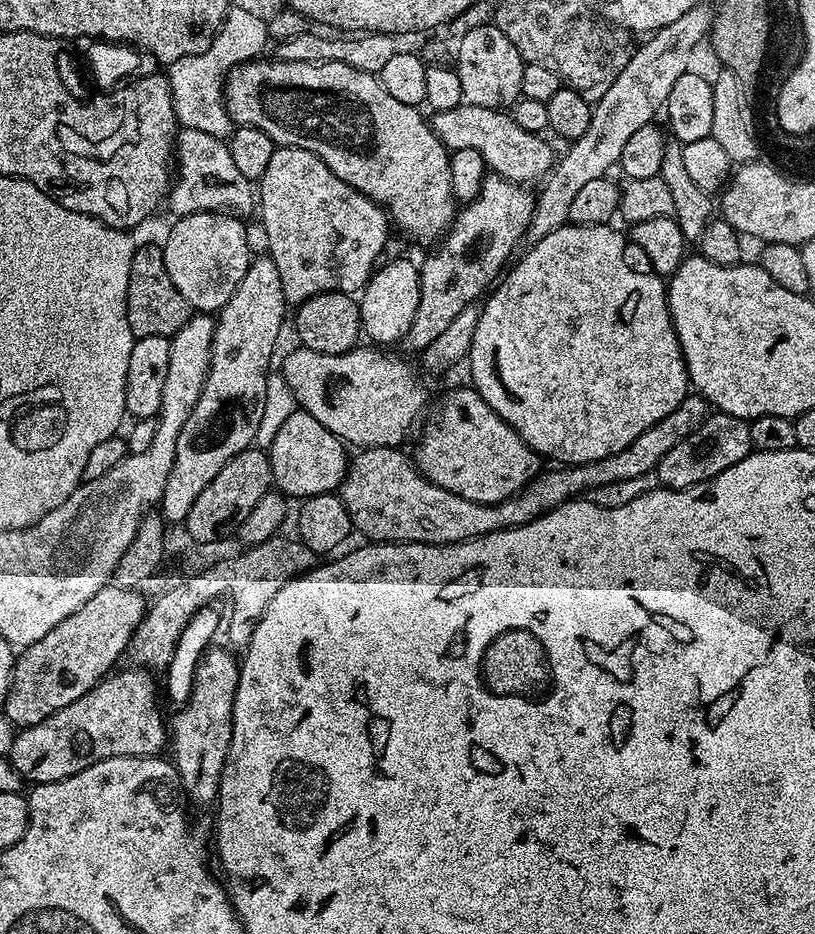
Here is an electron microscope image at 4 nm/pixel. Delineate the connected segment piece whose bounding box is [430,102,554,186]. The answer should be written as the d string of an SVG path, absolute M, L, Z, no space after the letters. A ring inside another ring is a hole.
M465 102L454 106L454 110L432 112L430 123L432 133L438 137L445 148L452 152L478 150L478 154L482 154L485 165L501 180L528 186L531 185L531 180L539 181L553 167L552 148L543 140L545 137L522 129L512 114L499 108L474 106Z

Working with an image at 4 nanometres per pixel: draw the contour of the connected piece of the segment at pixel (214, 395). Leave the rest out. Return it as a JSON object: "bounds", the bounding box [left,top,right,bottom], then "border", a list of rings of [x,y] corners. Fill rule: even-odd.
{"bounds":[158,254,286,525],"border":[[[267,254],[257,255],[248,265],[230,302],[226,302],[226,306],[218,313],[208,381],[204,384],[194,410],[186,418],[182,434],[178,434],[174,466],[170,470],[170,478],[166,478],[164,493],[158,505],[159,515],[169,525],[183,525],[190,514],[190,506],[194,506],[194,498],[198,498],[198,494],[202,494],[202,490],[214,482],[218,470],[222,470],[230,458],[255,445],[265,407],[266,382],[272,368],[275,342],[286,328],[284,308],[286,301],[282,278],[272,257]],[[219,416],[224,419],[224,436],[214,437],[209,444],[192,444]]]}

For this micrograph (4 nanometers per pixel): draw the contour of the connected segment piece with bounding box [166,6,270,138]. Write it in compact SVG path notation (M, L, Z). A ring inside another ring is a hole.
M229 7L214 42L210 42L202 54L190 54L167 65L166 75L177 121L184 128L202 130L202 134L227 137L234 125L224 105L224 79L237 64L263 57L267 44L270 44L268 21L241 8Z

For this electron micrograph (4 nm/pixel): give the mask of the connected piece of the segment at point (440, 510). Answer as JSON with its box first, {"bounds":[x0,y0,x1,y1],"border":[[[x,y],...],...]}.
{"bounds":[338,394,710,544],"border":[[[695,394],[688,395],[685,400],[674,410],[674,414],[666,414],[662,422],[654,422],[650,430],[638,434],[626,450],[618,450],[618,454],[610,454],[606,458],[598,458],[589,464],[577,464],[575,466],[560,466],[557,472],[541,471],[530,483],[528,483],[519,496],[511,496],[497,504],[479,504],[470,502],[458,494],[450,494],[450,490],[442,490],[442,486],[434,486],[416,469],[413,459],[404,453],[404,450],[395,448],[361,448],[351,457],[348,465],[348,473],[344,475],[338,489],[340,501],[346,506],[350,514],[350,522],[357,533],[368,536],[369,541],[382,544],[460,544],[463,540],[477,540],[479,536],[485,536],[491,532],[505,532],[508,528],[517,528],[537,520],[539,516],[545,516],[554,511],[558,505],[566,504],[569,500],[575,500],[581,494],[588,493],[591,488],[610,486],[614,482],[626,482],[629,478],[642,478],[642,474],[655,472],[662,458],[682,438],[686,438],[702,422],[706,422],[710,415],[710,405],[707,400]]]}

